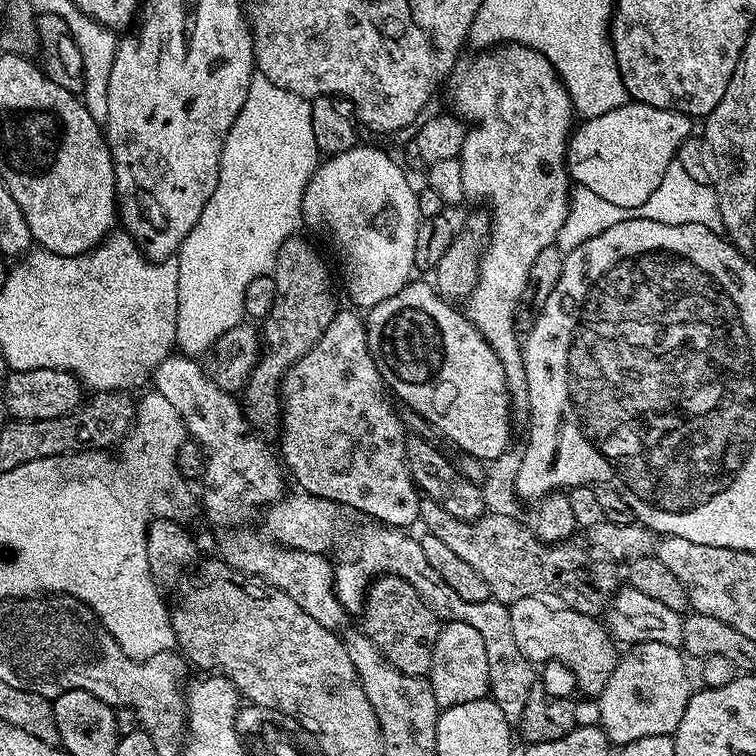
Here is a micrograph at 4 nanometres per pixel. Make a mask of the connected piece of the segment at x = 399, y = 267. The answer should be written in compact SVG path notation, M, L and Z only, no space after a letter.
M357 146L337 156L327 157L317 167L315 174L310 178L310 182L306 186L306 194L302 198L303 223L305 225L309 224L318 235L329 236L332 239L332 244L336 247L337 254L344 259L344 280L348 283L348 296L357 304L353 304L357 309L367 310L378 306L378 302L386 302L386 298L394 298L394 294L398 294L398 290L405 288L413 279L414 273L416 272L414 238L418 238L418 226L421 221L416 196L417 189L415 187L411 188L408 185L408 180L404 177L403 170L380 148L363 148L363 146Z

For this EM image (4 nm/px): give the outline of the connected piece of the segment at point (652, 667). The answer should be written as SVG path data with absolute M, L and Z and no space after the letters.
M642 642L631 645L625 652L628 653L617 659L610 682L600 691L599 727L616 746L651 735L672 736L678 722L682 722L682 714L686 714L688 699L694 691L694 685L688 681L688 668L681 649L662 642Z

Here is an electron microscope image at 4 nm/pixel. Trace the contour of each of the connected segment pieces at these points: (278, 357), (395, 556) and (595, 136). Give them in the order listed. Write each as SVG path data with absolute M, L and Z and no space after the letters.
M297 234L286 238L276 255L274 277L276 300L262 320L263 352L242 389L242 407L248 423L257 433L275 433L282 424L280 381L295 360L302 358L324 336L326 326L336 317L338 305L332 297L332 276L324 260Z
M387 526L372 528L364 528L360 532L360 541L356 544L356 561L348 560L344 552L338 553L336 560L334 556L336 597L345 613L363 613L366 589L370 583L368 572L397 576L410 582L410 586L418 590L422 602L426 602L426 606L430 606L430 610L441 621L466 622L469 626L474 626L478 634L482 634L482 642L486 642L486 654L490 662L490 698L498 706L498 710L506 714L509 724L519 725L522 710L526 710L526 698L530 698L530 690L538 684L537 669L522 654L522 650L518 650L518 642L514 642L514 634L510 631L508 605L491 598L486 602L466 602L466 598L458 598L458 594L454 594L454 590L450 590L444 579L431 568L430 562L426 562L426 554L415 535L408 536L412 534Z
M630 100L626 104L610 110L600 116L585 119L577 125L569 137L568 150L565 156L569 179L579 187L584 187L622 209L636 211L645 204L654 190L661 185L666 170L675 161L676 152L682 142L693 135L693 117L684 112L650 106L648 103Z

